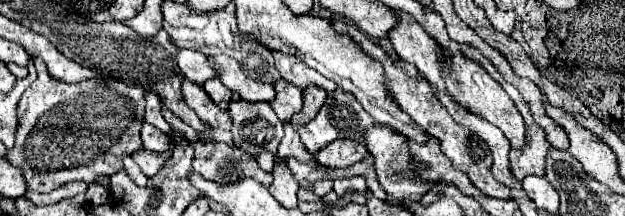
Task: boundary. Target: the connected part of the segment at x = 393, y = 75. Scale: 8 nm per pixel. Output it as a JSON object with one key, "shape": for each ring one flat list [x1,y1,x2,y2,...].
{"shape":[[331,19,331,27,337,31,337,33,347,33,355,45,359,45,373,61,379,61,383,65,383,73,385,73,385,85,391,93,391,97,395,99,395,103,405,111,409,113,409,117,419,125,423,127,429,135,437,137,441,141,441,149,443,153,453,161,453,165,461,171,465,171,469,175,469,179,477,185,477,189,489,197,495,197,495,199,511,199,511,191,497,183,493,177,491,177,491,151,487,147,487,143,483,139,475,139,467,129,463,129,461,125,457,125,451,115,445,111,445,107,441,105,441,101,435,97,431,85,427,79,423,77,411,77,409,73,403,73,403,69,379,47,375,45,373,41,369,41,357,27,345,23,345,21,339,21,339,19]]}

